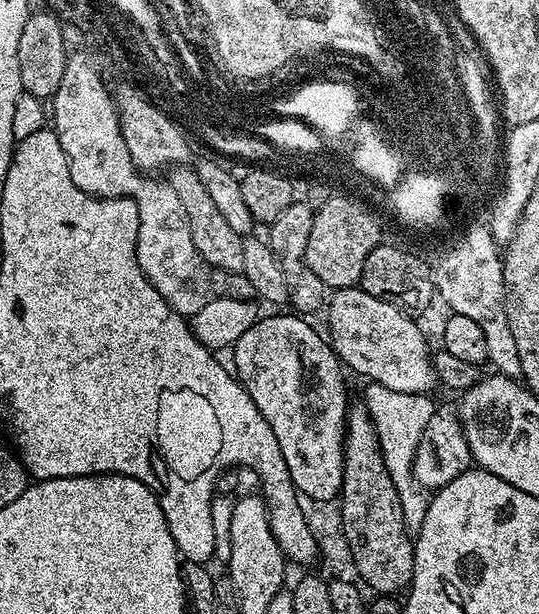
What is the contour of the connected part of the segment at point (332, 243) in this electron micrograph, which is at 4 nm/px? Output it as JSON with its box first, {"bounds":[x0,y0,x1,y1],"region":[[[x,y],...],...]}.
{"bounds":[307,200,382,289],"region":[[[344,200],[329,201],[321,216],[317,217],[312,239],[307,241],[307,266],[311,266],[312,272],[319,277],[319,282],[325,284],[326,289],[358,287],[363,274],[363,262],[367,262],[367,254],[371,254],[371,250],[382,243],[381,234],[382,226],[373,224],[356,205]]]}

